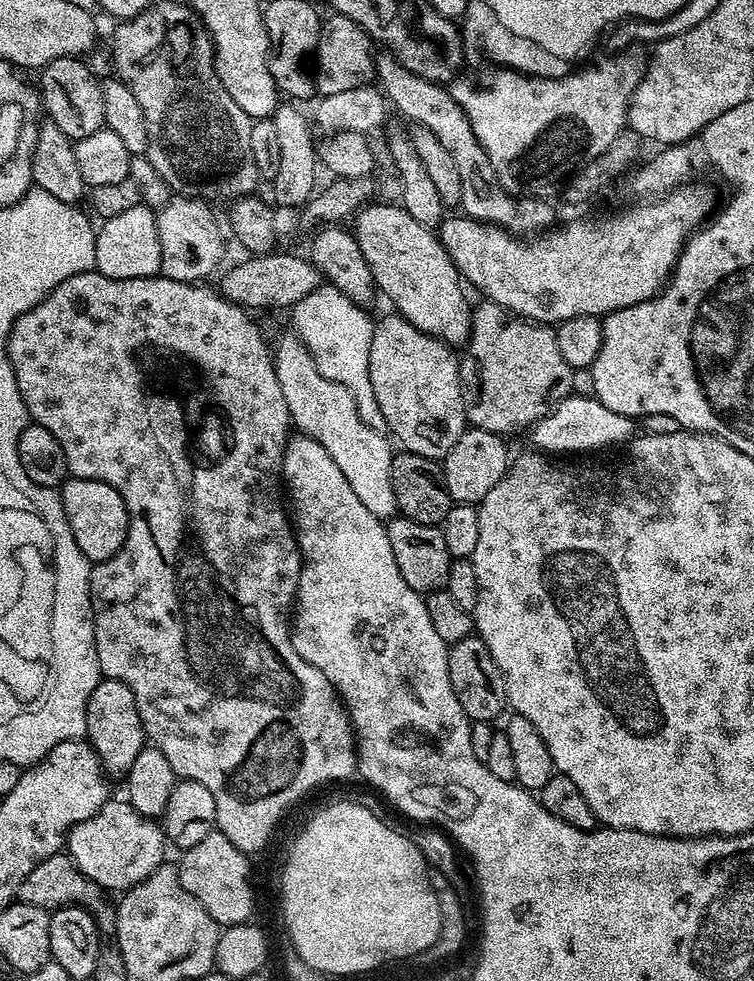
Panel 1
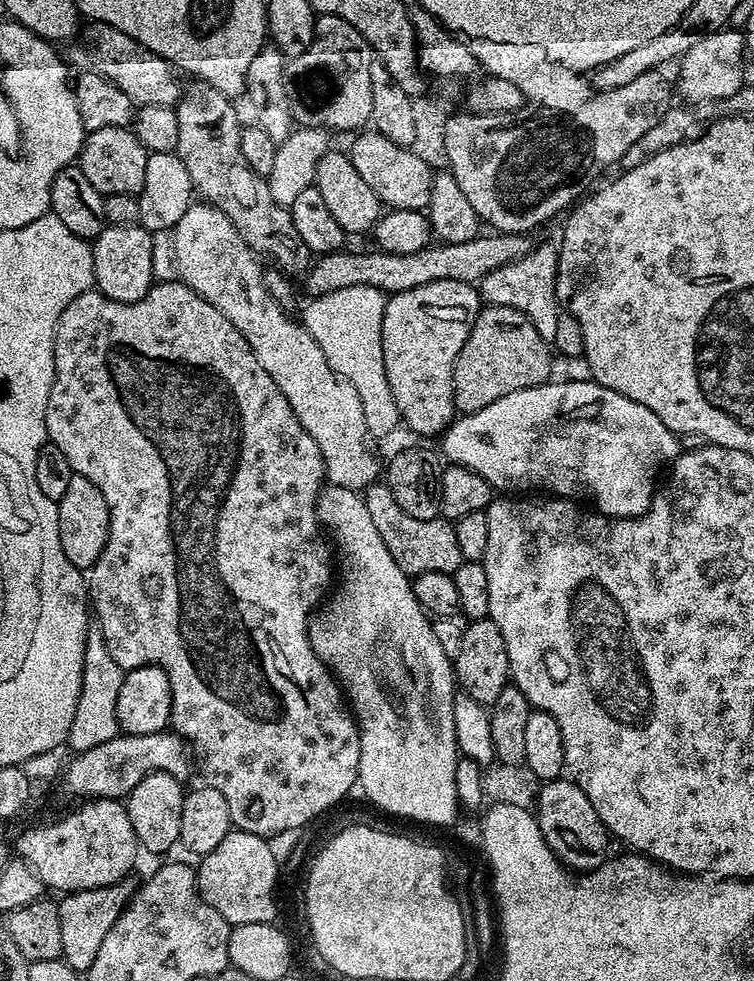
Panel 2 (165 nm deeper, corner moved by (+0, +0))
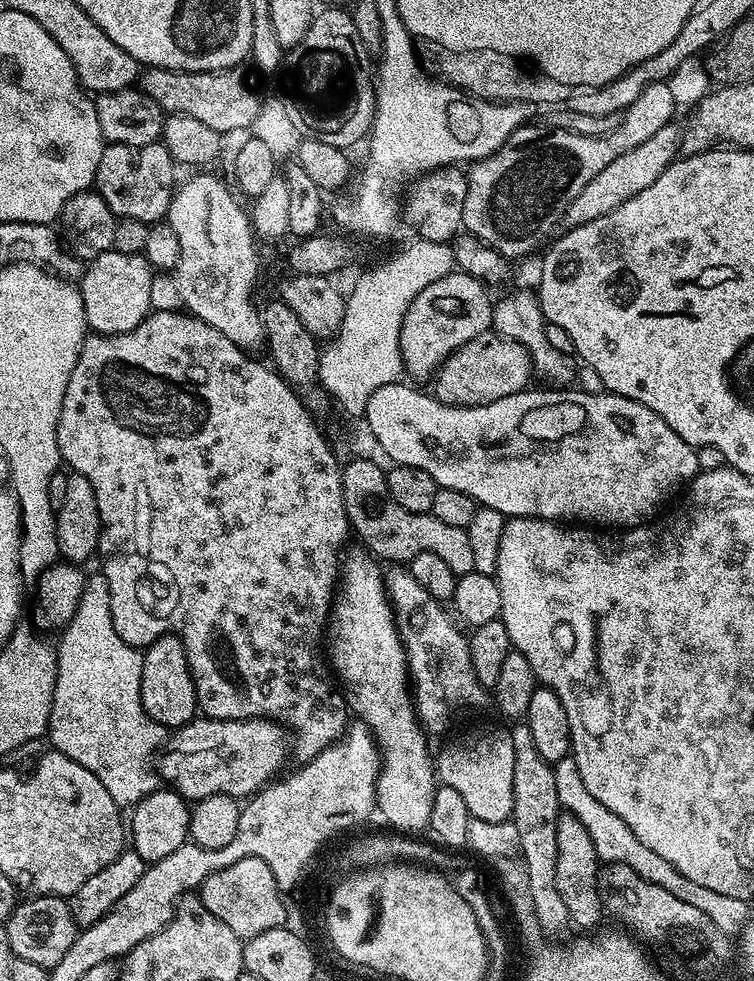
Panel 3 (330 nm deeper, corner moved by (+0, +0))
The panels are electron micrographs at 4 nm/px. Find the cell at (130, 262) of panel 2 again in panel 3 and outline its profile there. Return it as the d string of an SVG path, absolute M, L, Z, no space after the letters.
M113 250L95 256L83 269L78 284L87 327L93 333L105 336L134 330L134 326L141 324L152 308L150 282L153 275L154 268L147 257L139 252L122 254Z

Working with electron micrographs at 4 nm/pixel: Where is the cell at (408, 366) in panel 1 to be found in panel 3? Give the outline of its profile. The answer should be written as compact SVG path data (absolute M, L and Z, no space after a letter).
M453 270L438 278L438 282L430 282L430 286L410 302L400 331L400 353L409 377L431 381L453 352L491 329L494 300L488 297L488 292L489 289L473 276Z

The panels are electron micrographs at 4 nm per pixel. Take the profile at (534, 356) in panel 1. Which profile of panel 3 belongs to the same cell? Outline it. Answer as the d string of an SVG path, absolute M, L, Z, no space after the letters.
M489 330L466 342L466 346L453 352L440 365L434 377L434 395L443 404L455 404L462 408L486 406L490 402L498 402L498 398L525 391L529 387L528 379L531 381L533 376L528 351L518 342Z

